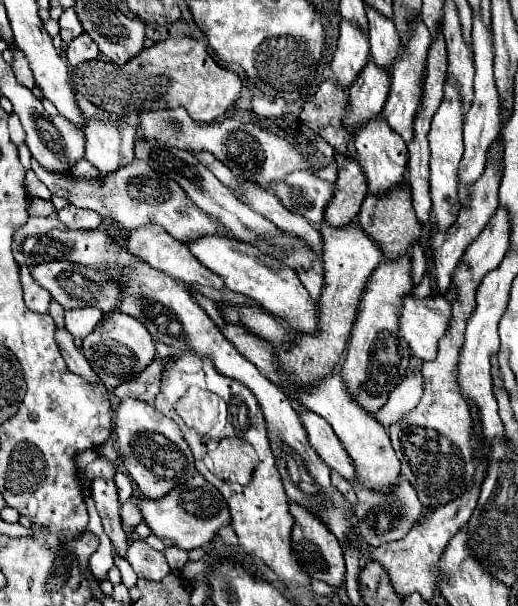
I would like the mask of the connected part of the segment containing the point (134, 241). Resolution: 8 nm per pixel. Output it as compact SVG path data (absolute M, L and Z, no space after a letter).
M141 227L135 231L129 231L127 235L127 251L133 253L135 257L139 257L141 261L149 263L153 269L159 269L167 275L171 275L177 281L183 283L195 283L195 285L211 285L215 289L225 289L223 279L219 279L219 275L215 275L213 271L207 271L207 267L203 267L195 255L191 255L189 247L181 241L177 241L175 237L171 237L167 231L163 231L163 227Z

